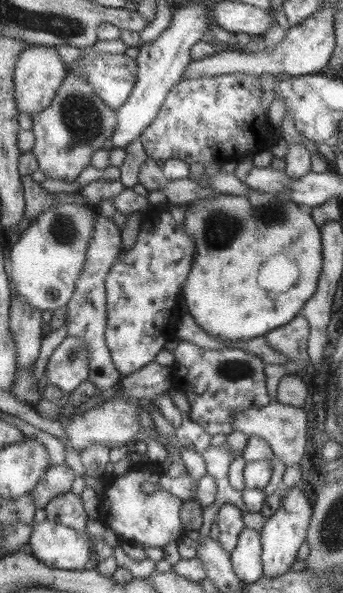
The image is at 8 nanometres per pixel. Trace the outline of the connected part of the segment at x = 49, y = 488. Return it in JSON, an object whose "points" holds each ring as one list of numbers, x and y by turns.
{"points":[[67,463,50,466,44,478,40,480,29,495,33,495,37,508,44,508,48,500,71,490,75,472]]}

